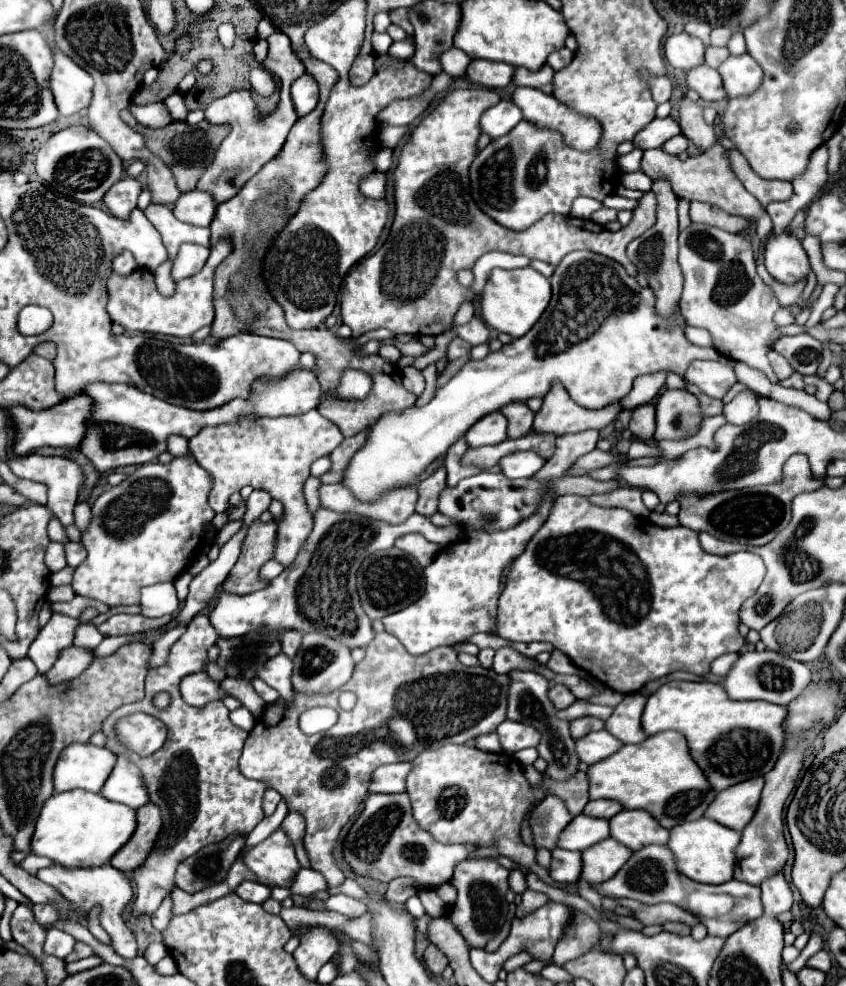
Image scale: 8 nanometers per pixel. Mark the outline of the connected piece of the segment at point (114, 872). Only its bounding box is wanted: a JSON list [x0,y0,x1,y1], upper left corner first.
[38,863,136,961]

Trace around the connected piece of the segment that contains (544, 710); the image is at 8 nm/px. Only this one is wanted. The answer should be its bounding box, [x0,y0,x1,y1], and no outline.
[508,671,578,779]

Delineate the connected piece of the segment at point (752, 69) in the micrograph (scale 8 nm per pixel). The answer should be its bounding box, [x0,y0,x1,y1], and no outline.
[718,55,764,99]

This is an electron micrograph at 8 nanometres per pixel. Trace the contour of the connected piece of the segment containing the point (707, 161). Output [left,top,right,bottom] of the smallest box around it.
[640,143,772,239]

